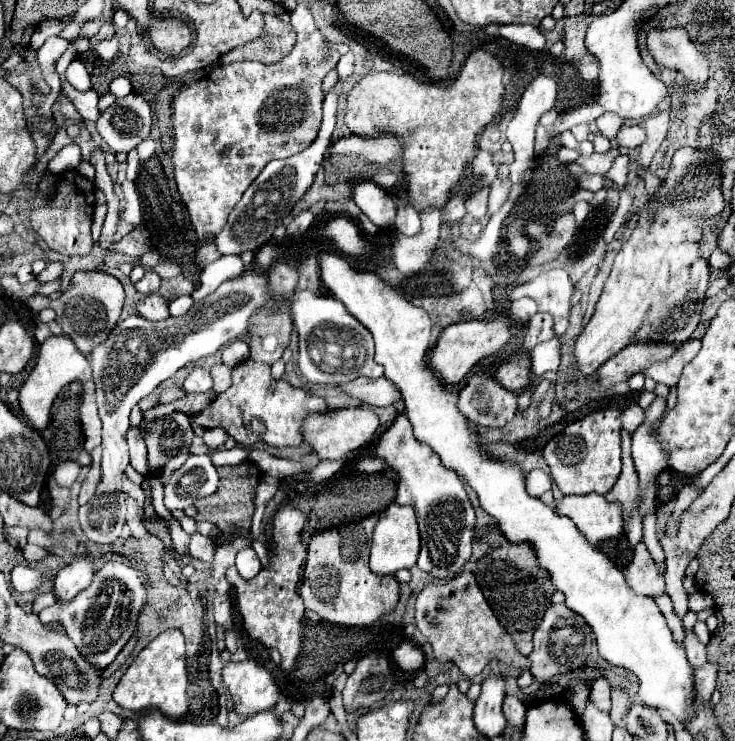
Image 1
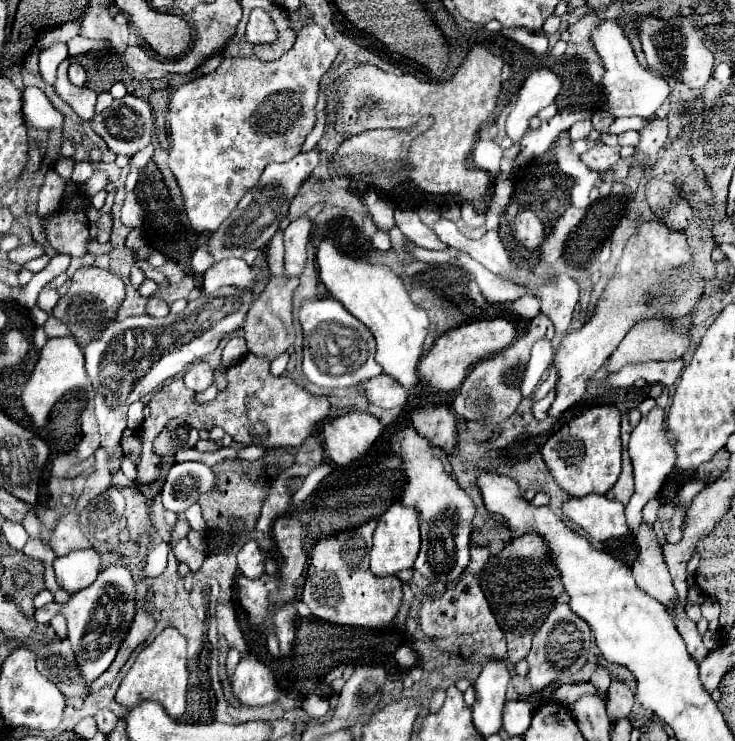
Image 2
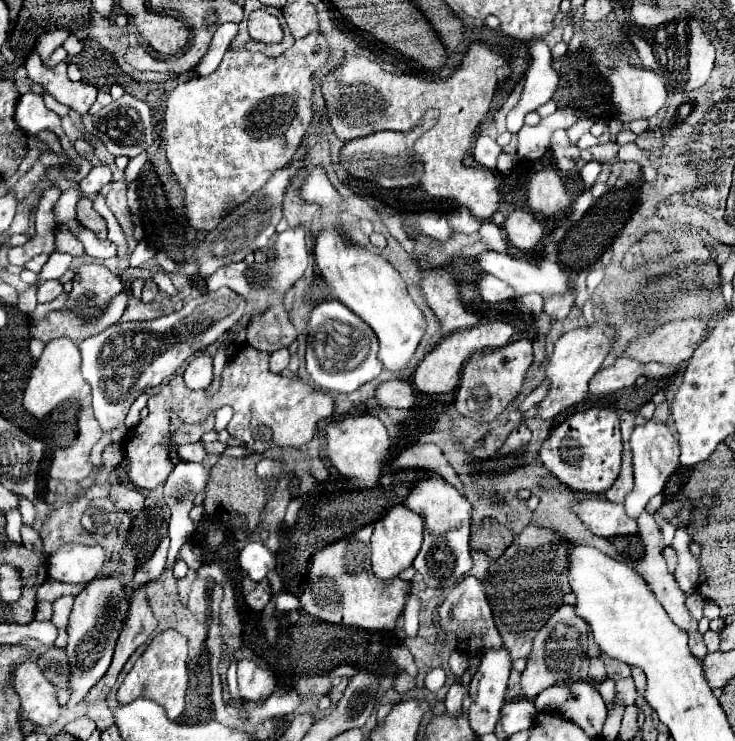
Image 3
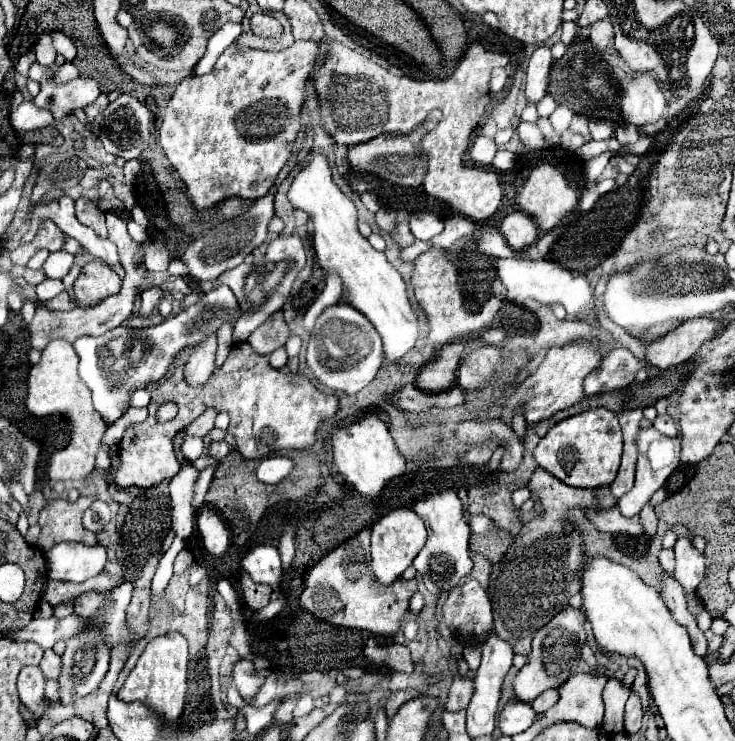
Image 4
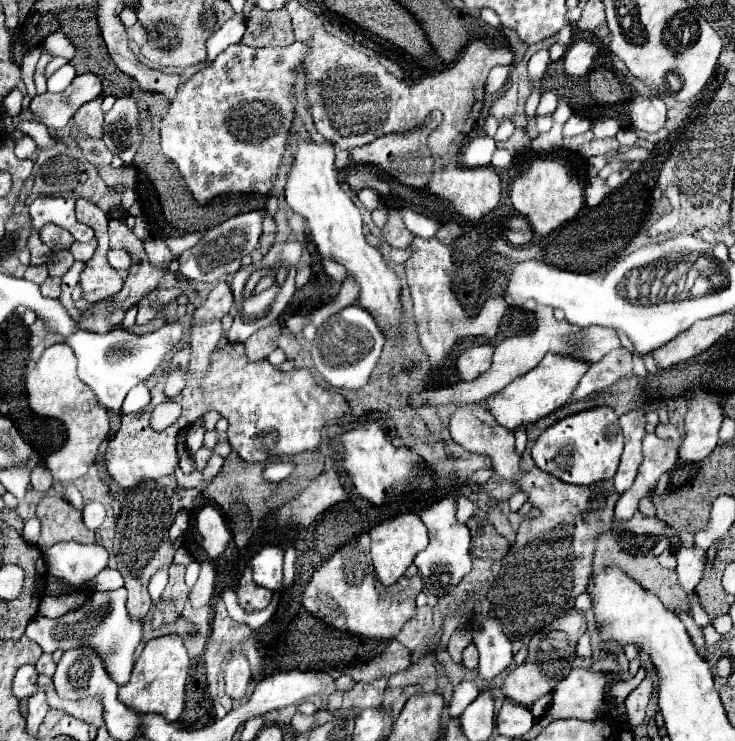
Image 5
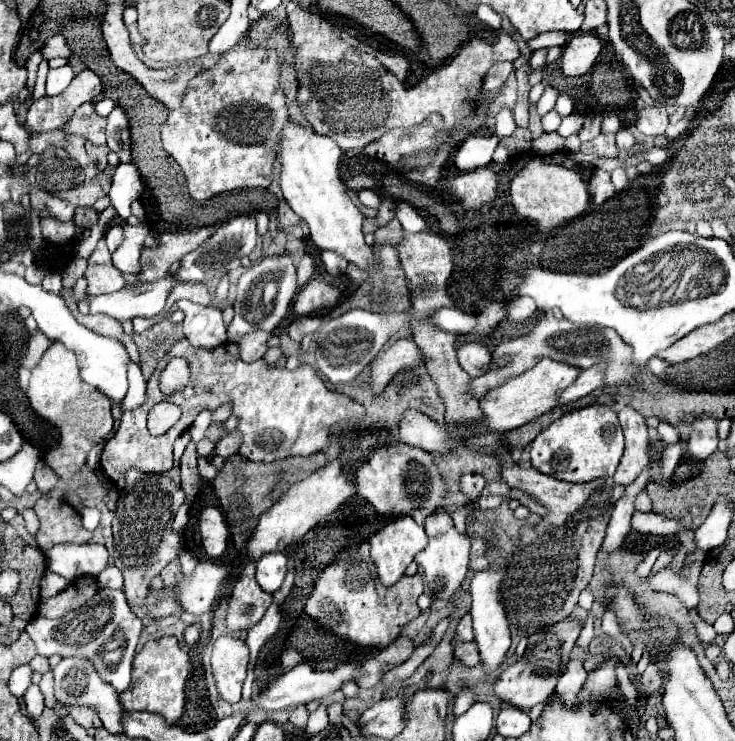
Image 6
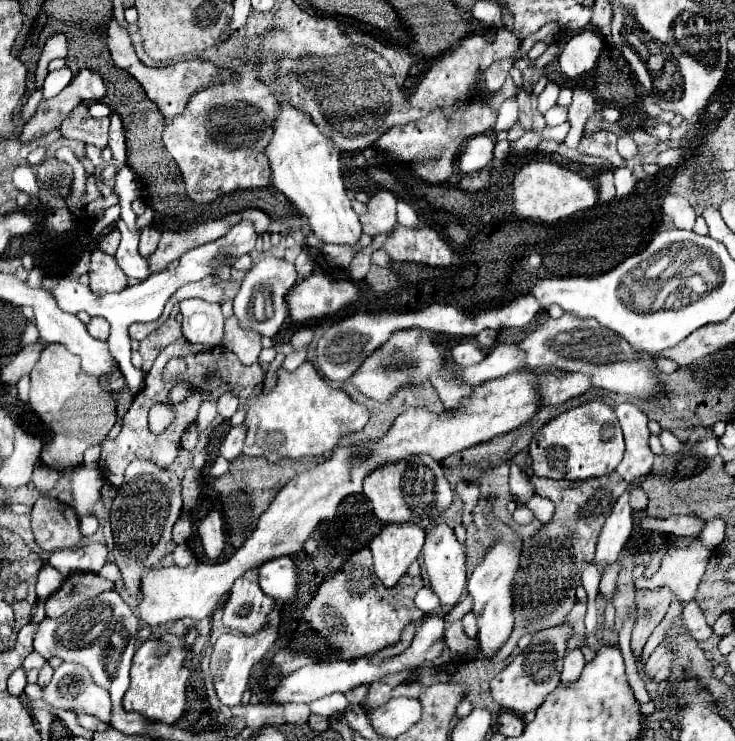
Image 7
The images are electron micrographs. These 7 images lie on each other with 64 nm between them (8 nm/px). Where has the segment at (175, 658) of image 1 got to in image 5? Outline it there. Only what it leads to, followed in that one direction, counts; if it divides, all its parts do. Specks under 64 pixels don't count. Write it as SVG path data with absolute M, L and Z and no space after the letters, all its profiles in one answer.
M176 634L152 638L146 642L140 658L134 664L130 684L120 688L118 700L136 712L156 712L168 722L176 722L184 710L184 688L188 678L188 652L182 638Z

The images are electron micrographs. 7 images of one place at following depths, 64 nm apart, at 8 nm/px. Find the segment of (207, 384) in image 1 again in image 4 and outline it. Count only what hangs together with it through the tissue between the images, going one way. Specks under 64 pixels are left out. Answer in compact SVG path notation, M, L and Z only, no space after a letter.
M216 334L204 336L190 352L190 358L184 366L184 378L190 386L200 386L214 372L216 358Z

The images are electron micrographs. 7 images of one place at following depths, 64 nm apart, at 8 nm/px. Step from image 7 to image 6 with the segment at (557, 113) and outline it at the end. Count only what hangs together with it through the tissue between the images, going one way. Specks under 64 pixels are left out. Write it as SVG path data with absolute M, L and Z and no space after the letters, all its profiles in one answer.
M556 110L548 112L548 114L542 118L542 126L544 126L546 132L554 132L554 130L560 126L560 122L562 122L562 116L560 116Z

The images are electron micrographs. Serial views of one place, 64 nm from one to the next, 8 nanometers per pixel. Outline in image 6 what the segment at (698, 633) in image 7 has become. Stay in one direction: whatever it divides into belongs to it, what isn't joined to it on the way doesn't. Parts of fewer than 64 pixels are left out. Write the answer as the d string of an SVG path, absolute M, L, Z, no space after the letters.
M692 608L692 610L688 610L688 616L690 616L690 620L692 620L694 628L696 628L698 638L700 638L704 644L710 644L710 642L714 640L714 636L716 636L714 628L712 628L710 624L706 624L706 622L700 618L700 614L698 614L694 608Z

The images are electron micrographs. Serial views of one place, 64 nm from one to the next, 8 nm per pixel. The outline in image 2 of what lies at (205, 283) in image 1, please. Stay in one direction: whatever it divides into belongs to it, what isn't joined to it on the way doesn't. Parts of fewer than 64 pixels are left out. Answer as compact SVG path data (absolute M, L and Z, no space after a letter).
M222 260L220 264L210 266L204 272L202 294L210 294L210 286L236 286L242 290L260 290L266 278L258 278L258 274L250 274L248 264L240 260Z

